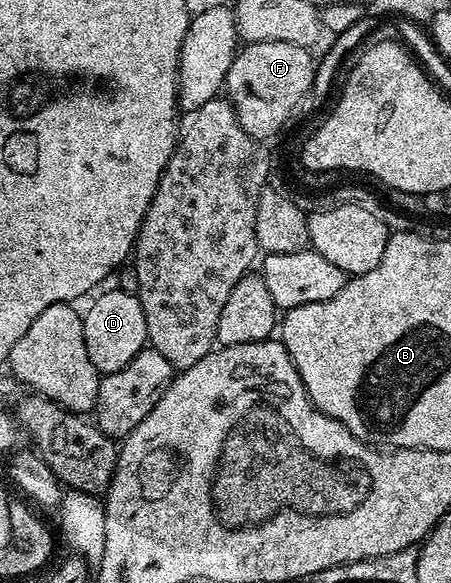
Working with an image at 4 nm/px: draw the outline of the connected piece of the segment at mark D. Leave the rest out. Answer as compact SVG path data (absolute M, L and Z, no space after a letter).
M109 289L106 293L100 293L92 298L93 306L84 310L83 339L87 343L87 355L91 363L95 363L98 373L104 375L127 367L127 363L131 363L131 359L135 359L135 355L146 348L149 336L147 319L143 319L143 307L136 292Z

